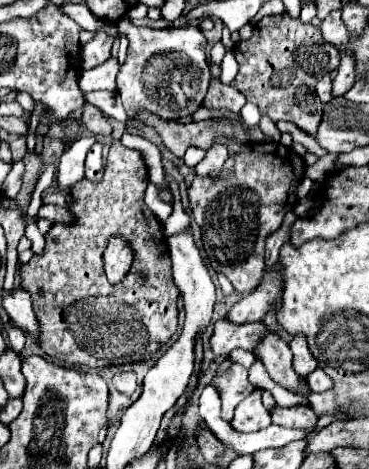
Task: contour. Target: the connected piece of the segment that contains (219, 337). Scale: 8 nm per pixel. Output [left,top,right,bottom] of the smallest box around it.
[209,319,267,357]

